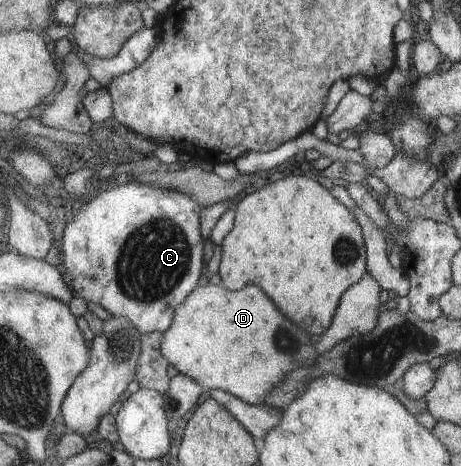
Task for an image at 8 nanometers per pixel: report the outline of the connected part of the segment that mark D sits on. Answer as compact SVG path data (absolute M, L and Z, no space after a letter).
M202 283L187 296L187 300L174 311L168 330L161 333L159 353L176 368L176 371L208 390L221 390L248 404L259 405L275 389L284 375L302 365L312 365L314 355L310 335L296 329L284 319L268 301L258 285L248 285L240 290L227 290L222 285Z

